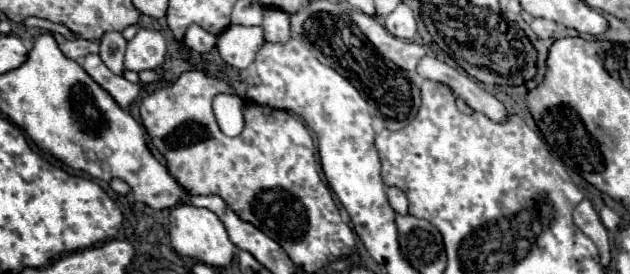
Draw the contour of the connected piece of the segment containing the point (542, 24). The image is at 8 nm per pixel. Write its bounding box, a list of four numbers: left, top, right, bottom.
[532,19,554,39]

